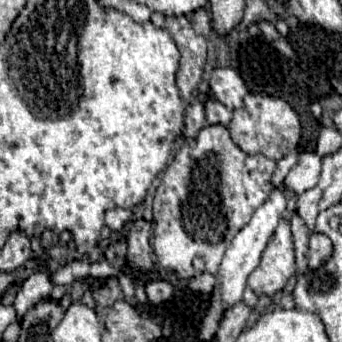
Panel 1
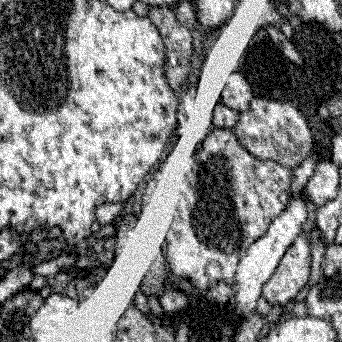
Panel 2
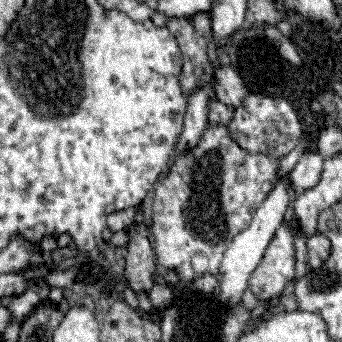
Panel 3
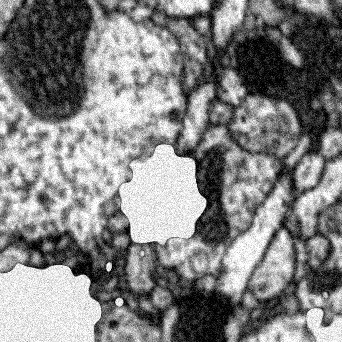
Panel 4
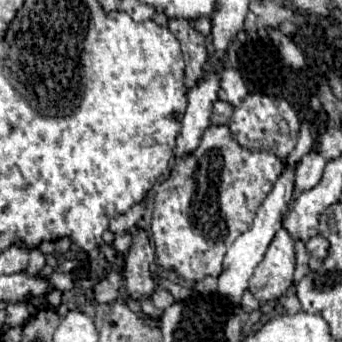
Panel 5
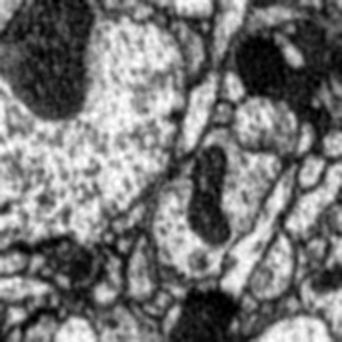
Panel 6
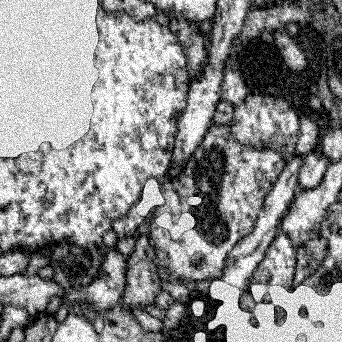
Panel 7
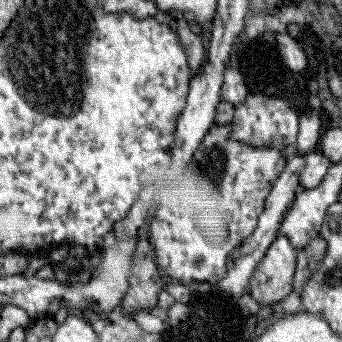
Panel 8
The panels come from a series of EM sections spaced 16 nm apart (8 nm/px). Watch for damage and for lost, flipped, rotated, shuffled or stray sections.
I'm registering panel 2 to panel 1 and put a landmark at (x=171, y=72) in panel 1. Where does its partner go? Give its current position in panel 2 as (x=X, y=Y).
(x=156, y=63)

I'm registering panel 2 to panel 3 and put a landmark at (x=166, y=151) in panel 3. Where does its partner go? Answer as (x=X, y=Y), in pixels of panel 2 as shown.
(x=159, y=147)

